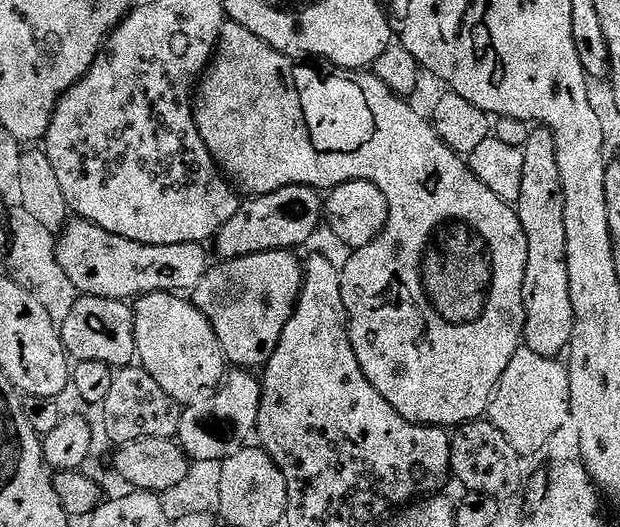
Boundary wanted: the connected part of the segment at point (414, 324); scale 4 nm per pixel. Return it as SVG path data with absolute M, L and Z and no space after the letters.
M226 21L217 41L217 48L212 59L200 79L195 91L193 119L197 121L199 136L203 136L203 144L207 144L207 152L217 161L221 173L234 187L246 190L246 195L256 196L270 194L284 186L320 187L321 178L337 178L333 180L352 180L354 182L370 182L383 192L389 205L389 219L385 230L371 244L354 249L351 260L341 270L341 291L343 304L349 317L349 339L355 348L355 356L371 384L403 416L408 422L417 426L439 426L456 428L464 422L475 422L486 417L489 400L493 397L503 372L507 372L507 364L511 364L511 356L522 349L525 336L525 297L523 296L523 280L527 272L527 236L523 232L523 224L519 220L516 209L510 203L499 200L475 172L471 172L468 161L456 154L435 132L432 121L419 112L402 95L391 92L383 80L379 80L368 69L344 70L341 66L329 62L326 58L298 60L290 54L271 48L255 32L247 32L237 22Z

